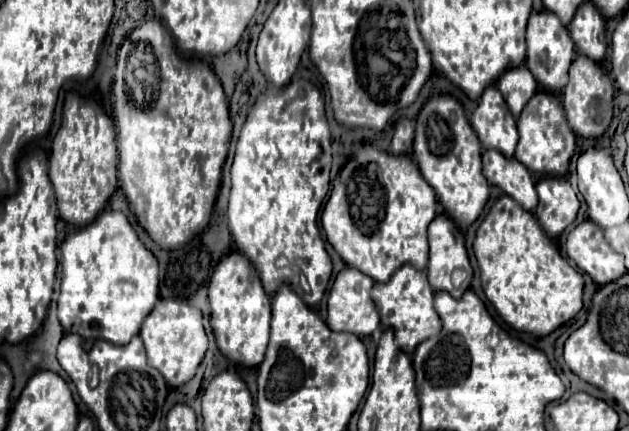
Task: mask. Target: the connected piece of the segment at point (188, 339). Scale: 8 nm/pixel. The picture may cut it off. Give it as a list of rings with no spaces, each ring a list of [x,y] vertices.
[[[177,299],[157,301],[153,313],[149,313],[149,317],[145,317],[145,325],[141,325],[141,339],[145,343],[149,363],[163,373],[169,387],[179,387],[195,375],[209,343],[201,309]]]

